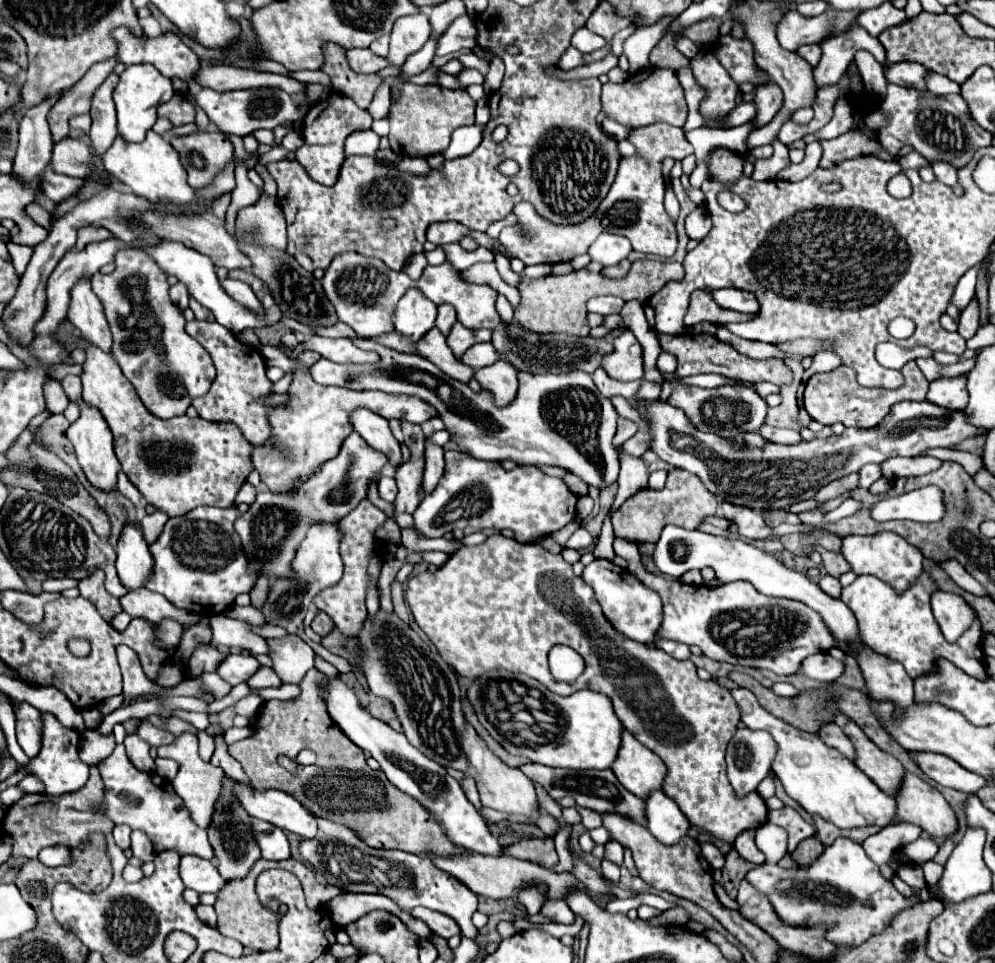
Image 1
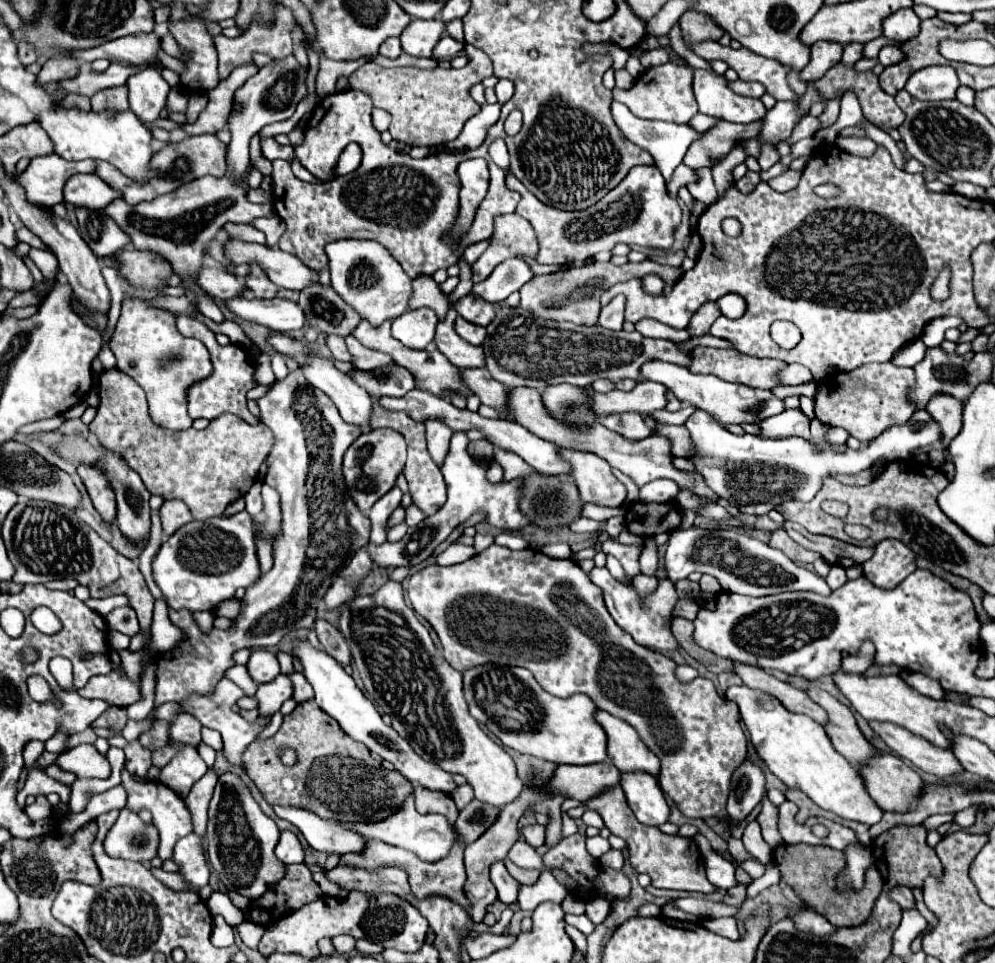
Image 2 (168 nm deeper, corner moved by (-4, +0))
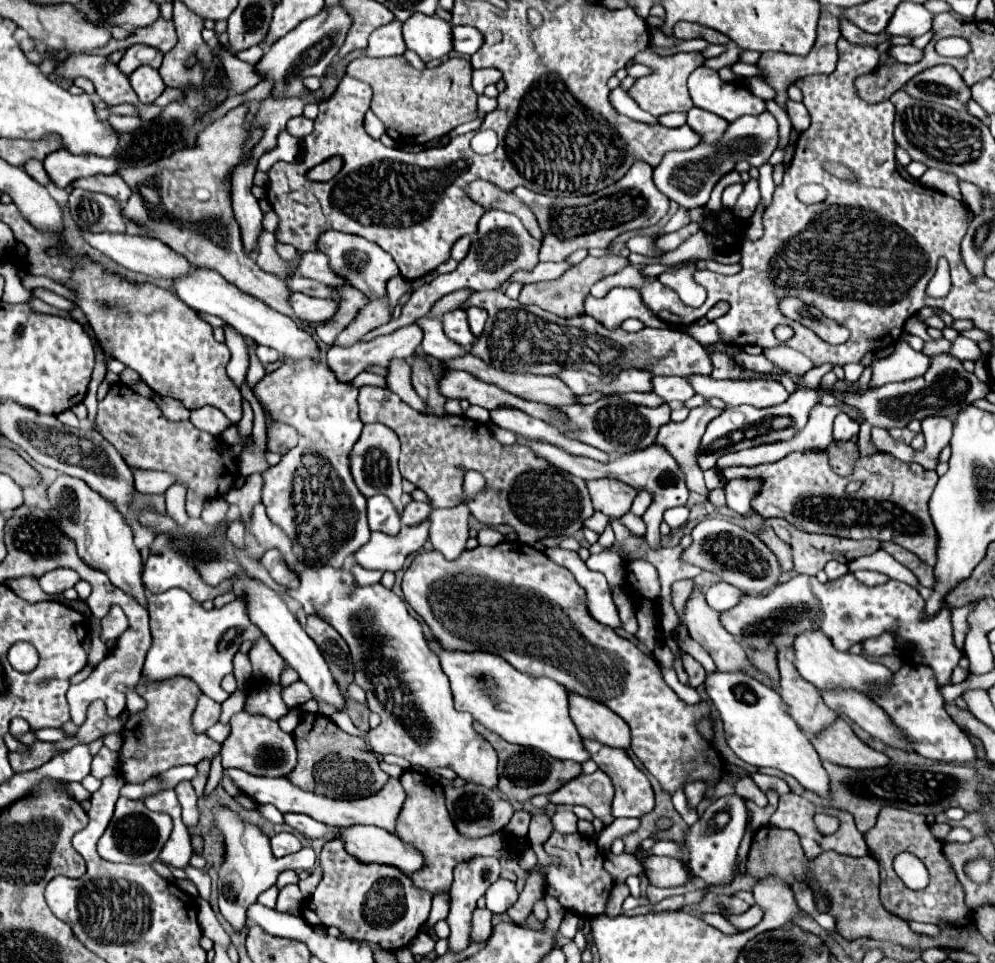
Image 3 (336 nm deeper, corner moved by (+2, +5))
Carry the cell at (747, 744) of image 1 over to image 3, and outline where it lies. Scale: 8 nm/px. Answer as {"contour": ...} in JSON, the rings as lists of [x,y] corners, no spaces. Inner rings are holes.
{"contour":[[[732,794],[732,796],[714,800],[708,806],[708,810],[698,818],[698,822],[694,826],[690,826],[690,830],[684,838],[684,842],[688,844],[688,850],[690,850],[688,866],[704,882],[708,882],[712,886],[732,882],[732,878],[736,874],[738,846],[746,832],[746,814],[748,814],[746,800],[738,794]]]}

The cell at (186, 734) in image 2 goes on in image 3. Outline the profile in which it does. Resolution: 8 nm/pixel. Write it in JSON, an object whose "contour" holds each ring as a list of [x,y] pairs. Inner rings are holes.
{"contour":[[[202,696],[192,714],[194,732],[206,732],[206,728],[210,728],[212,724],[218,722],[218,716],[220,716],[220,704],[210,700],[208,696]]]}

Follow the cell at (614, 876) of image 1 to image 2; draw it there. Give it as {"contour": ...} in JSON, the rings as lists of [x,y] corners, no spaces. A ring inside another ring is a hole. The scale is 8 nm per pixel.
{"contour":[[[608,851],[608,853],[604,853],[600,859],[600,865],[602,867],[612,867],[612,869],[622,869],[622,865],[624,865],[624,855],[622,855],[622,851]]]}

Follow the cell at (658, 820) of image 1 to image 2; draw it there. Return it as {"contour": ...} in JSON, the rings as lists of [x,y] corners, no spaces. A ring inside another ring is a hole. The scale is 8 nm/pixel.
{"contour":[[[642,771],[622,773],[620,781],[622,781],[622,791],[626,795],[628,807],[634,811],[640,823],[658,827],[668,821],[670,807],[654,775],[642,773]]]}

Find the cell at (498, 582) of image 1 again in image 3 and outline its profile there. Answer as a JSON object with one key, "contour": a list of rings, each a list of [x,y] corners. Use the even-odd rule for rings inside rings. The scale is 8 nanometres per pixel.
{"contour":[[[510,540],[498,546],[476,546],[474,550],[464,550],[464,556],[456,560],[444,560],[444,556],[436,550],[422,552],[404,572],[402,592],[404,600],[424,618],[442,648],[452,652],[496,654],[528,676],[552,678],[570,692],[608,706],[630,726],[632,752],[666,792],[674,794],[678,788],[700,780],[706,784],[704,798],[712,798],[724,776],[724,760],[716,742],[698,732],[700,720],[712,718],[710,704],[706,700],[686,704],[664,682],[660,666],[650,654],[642,652],[634,642],[618,636],[612,628],[592,620],[592,614],[586,608],[584,588],[576,584],[574,576],[564,566],[552,562],[544,552]]]}

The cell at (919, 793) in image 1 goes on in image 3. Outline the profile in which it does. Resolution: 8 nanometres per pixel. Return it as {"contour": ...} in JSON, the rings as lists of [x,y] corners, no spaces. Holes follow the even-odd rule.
{"contour":[[[838,718],[838,722],[828,728],[824,736],[812,738],[812,744],[822,760],[852,770],[872,770],[892,762],[886,754],[864,744],[842,718]]]}

